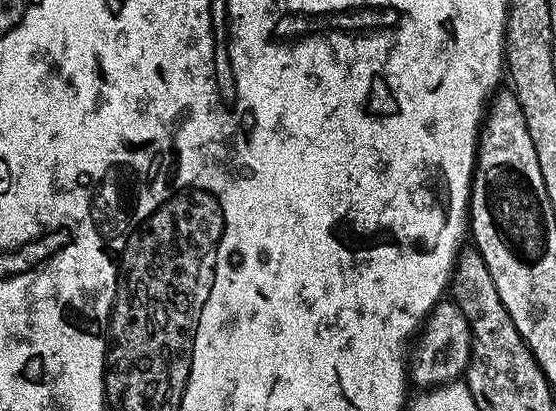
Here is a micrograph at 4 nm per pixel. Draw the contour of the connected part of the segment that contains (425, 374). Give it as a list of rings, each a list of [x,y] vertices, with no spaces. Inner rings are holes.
[[[447,298],[439,300],[425,318],[420,334],[415,353],[411,352],[407,358],[407,374],[412,383],[414,381],[420,389],[428,390],[454,383],[464,375],[468,368],[471,337],[469,324],[457,304]],[[448,349],[449,356],[445,356]]]

